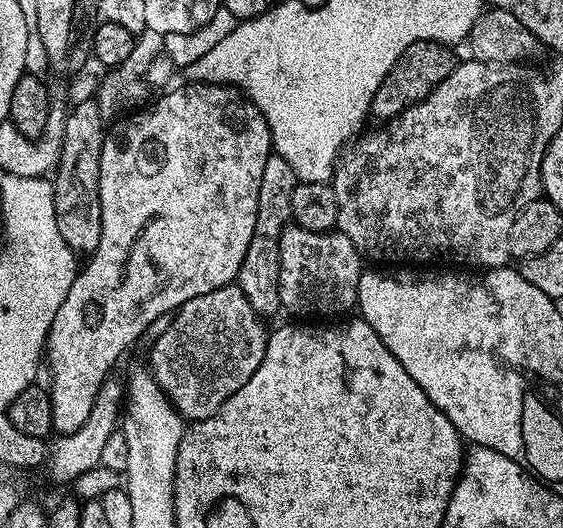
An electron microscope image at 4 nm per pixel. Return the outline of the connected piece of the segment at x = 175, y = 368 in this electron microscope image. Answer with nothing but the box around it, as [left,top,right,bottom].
[148,285,267,421]

